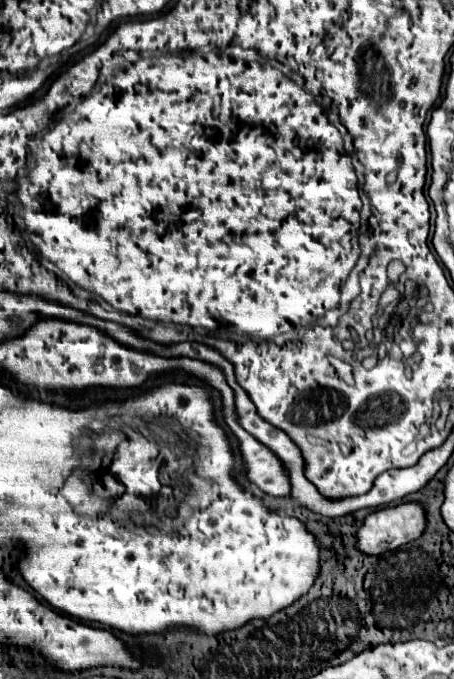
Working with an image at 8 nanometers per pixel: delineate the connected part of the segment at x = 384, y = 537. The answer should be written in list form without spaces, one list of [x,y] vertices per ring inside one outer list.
[[[416,502],[382,508],[366,516],[360,532],[356,532],[356,548],[368,556],[378,556],[420,538],[424,526],[426,514]]]

